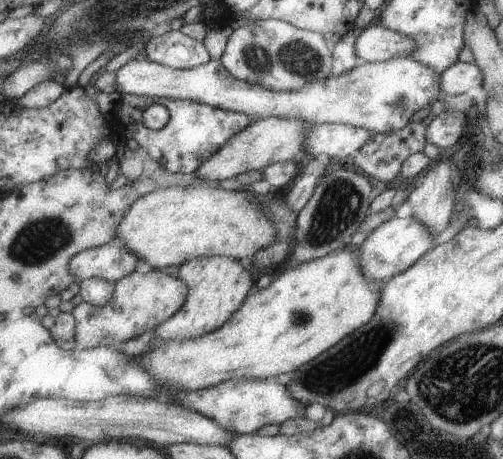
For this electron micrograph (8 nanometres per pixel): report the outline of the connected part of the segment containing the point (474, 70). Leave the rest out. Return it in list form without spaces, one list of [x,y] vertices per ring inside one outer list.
[[[457,62],[440,74],[440,88],[443,96],[457,96],[483,86],[482,71],[475,64]]]

